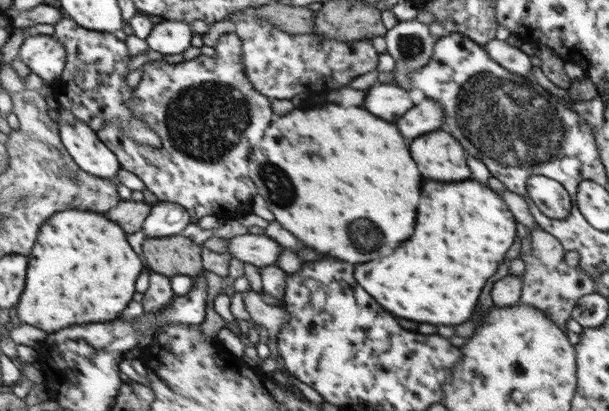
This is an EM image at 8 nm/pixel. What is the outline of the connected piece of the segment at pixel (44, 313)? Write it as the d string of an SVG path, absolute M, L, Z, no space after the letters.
M88 210L62 211L52 218L52 222L46 222L44 230L40 230L40 242L36 242L36 250L30 258L32 266L28 268L28 290L23 292L24 296L16 306L16 314L22 324L38 326L46 332L58 332L74 324L120 318L136 294L138 276L145 272L142 258L128 244L128 236L120 224L108 220L104 214Z

